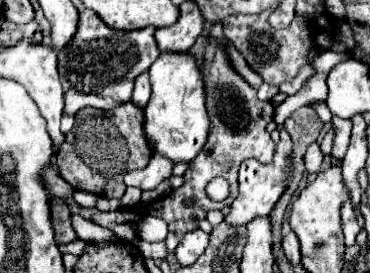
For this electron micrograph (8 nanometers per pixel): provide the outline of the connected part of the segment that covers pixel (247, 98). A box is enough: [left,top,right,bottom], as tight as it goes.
[142,38,274,252]

